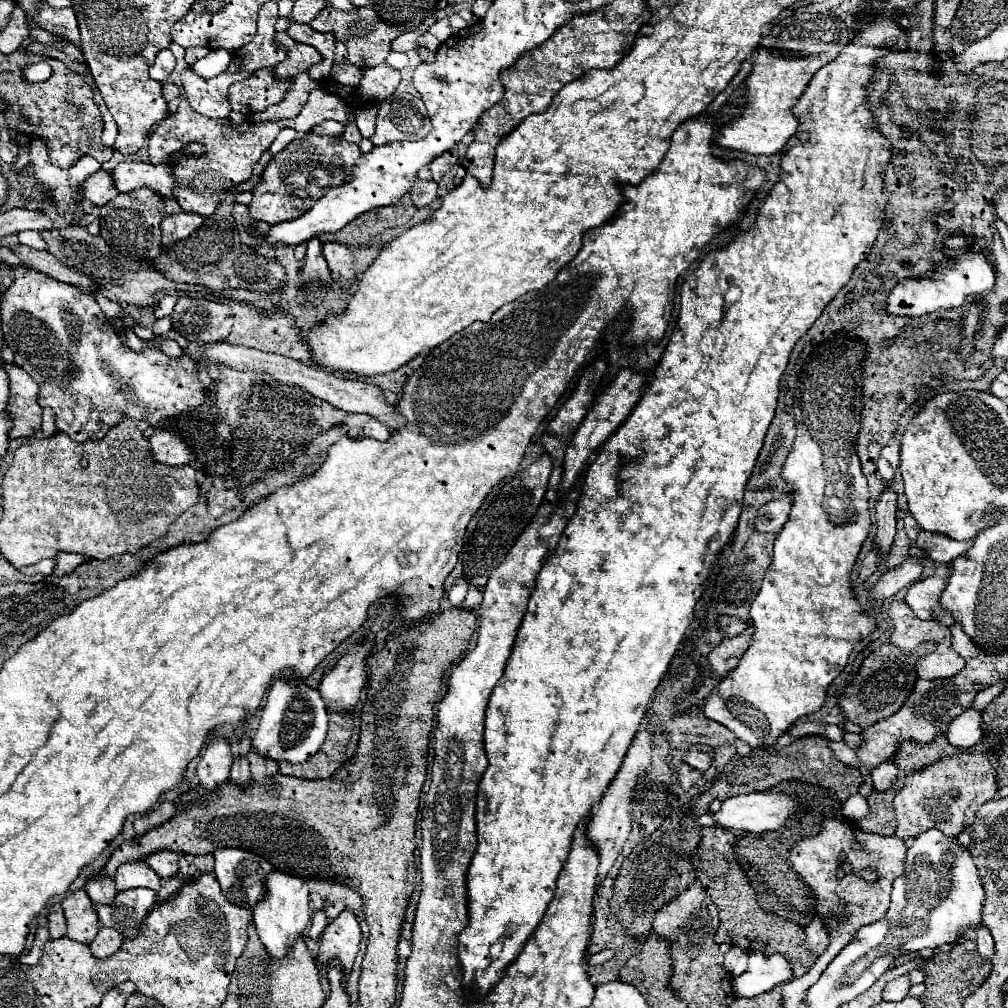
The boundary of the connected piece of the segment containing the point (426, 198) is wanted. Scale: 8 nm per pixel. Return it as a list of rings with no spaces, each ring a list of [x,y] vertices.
[[[419,180],[417,188],[413,188],[411,196],[413,196],[413,202],[417,204],[417,208],[423,208],[423,206],[433,202],[435,192],[437,192],[437,182],[433,182],[433,180],[423,182],[423,180]]]

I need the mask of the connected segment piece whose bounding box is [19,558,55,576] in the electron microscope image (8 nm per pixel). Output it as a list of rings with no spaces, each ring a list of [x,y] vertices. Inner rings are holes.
[[[47,558],[47,560],[41,560],[39,564],[35,564],[35,566],[31,566],[31,568],[21,568],[19,571],[27,576],[31,576],[36,573],[45,574],[45,576],[49,576],[49,574],[53,574],[53,570],[55,570],[55,558]]]

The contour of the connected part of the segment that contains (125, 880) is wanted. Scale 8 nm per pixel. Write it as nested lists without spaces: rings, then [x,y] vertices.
[[[141,860],[141,862],[131,862],[131,864],[121,864],[115,874],[115,884],[119,892],[139,888],[139,886],[159,890],[161,878]]]

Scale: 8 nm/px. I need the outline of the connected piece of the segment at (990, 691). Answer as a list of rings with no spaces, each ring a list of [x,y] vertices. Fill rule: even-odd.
[[[995,684],[995,686],[991,686],[977,693],[975,697],[973,707],[979,712],[983,712],[987,705],[1001,694],[1001,690],[1005,688],[1005,684]]]

